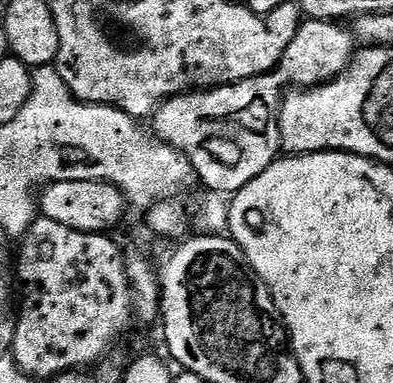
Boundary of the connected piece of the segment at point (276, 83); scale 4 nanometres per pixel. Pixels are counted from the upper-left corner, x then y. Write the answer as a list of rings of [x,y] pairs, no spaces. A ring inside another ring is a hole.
[[[309,19],[302,22],[301,28],[295,33],[295,41],[291,41],[291,45],[287,45],[287,53],[283,53],[280,63],[273,68],[267,75],[256,75],[250,79],[244,79],[238,83],[227,83],[224,87],[214,87],[212,89],[205,89],[186,93],[184,95],[174,95],[171,99],[166,99],[151,116],[151,131],[160,142],[169,144],[170,147],[176,149],[179,153],[183,153],[186,159],[189,160],[189,165],[194,176],[197,175],[210,187],[213,191],[229,191],[228,193],[236,193],[244,189],[247,184],[259,177],[259,173],[263,173],[271,166],[278,158],[281,151],[281,134],[279,133],[279,125],[277,124],[277,112],[281,105],[281,100],[286,94],[287,89],[308,89],[311,87],[320,87],[322,83],[328,83],[330,79],[337,78],[355,58],[355,40],[348,30],[345,31],[344,26],[338,25],[333,21],[326,21],[323,19]]]

